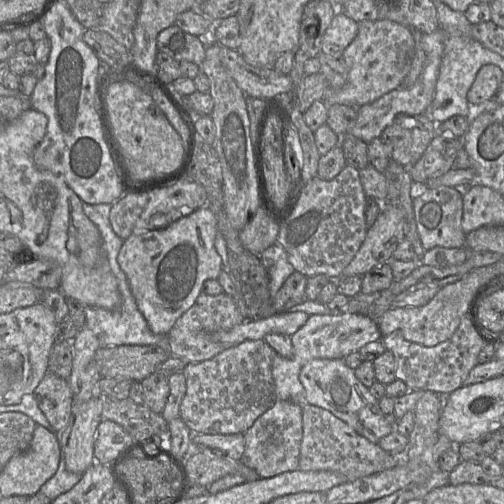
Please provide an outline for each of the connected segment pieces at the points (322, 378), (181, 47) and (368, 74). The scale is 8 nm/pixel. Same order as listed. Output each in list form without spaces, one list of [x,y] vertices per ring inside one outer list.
[[[313,359],[301,368],[299,379],[305,389],[307,403],[330,411],[370,442],[378,444],[392,431],[398,431],[397,423],[386,420],[378,400],[356,378],[354,370],[346,365],[344,359]]]
[[[176,25],[162,30],[156,39],[157,48],[176,61],[187,60],[201,66],[205,59],[203,37],[184,32]]]
[[[388,19],[359,22],[357,36],[340,58],[348,69],[347,82],[339,89],[329,84],[322,101],[328,106],[341,104],[361,107],[399,88],[410,71],[415,49],[414,31],[405,25]]]

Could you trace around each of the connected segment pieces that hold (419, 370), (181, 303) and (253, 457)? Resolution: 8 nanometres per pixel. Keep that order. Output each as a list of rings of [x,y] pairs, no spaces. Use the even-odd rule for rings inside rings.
[[[466,314],[453,335],[434,347],[410,342],[399,332],[383,336],[381,341],[394,355],[397,379],[405,382],[410,390],[432,391],[437,394],[450,394],[463,386],[469,372],[477,365],[478,355],[484,346]]]
[[[201,207],[171,223],[134,232],[119,251],[117,262],[127,277],[131,293],[150,330],[167,335],[175,322],[196,301],[203,283],[217,279],[223,270],[215,249],[217,219],[208,207]]]
[[[288,400],[276,402],[244,433],[245,451],[241,462],[254,469],[260,478],[270,478],[299,469],[303,436],[302,406]]]

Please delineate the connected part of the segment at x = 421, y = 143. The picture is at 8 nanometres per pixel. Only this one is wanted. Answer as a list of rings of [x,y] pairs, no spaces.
[[[428,114],[398,115],[380,138],[389,159],[409,168],[423,155],[437,134],[437,124]]]

